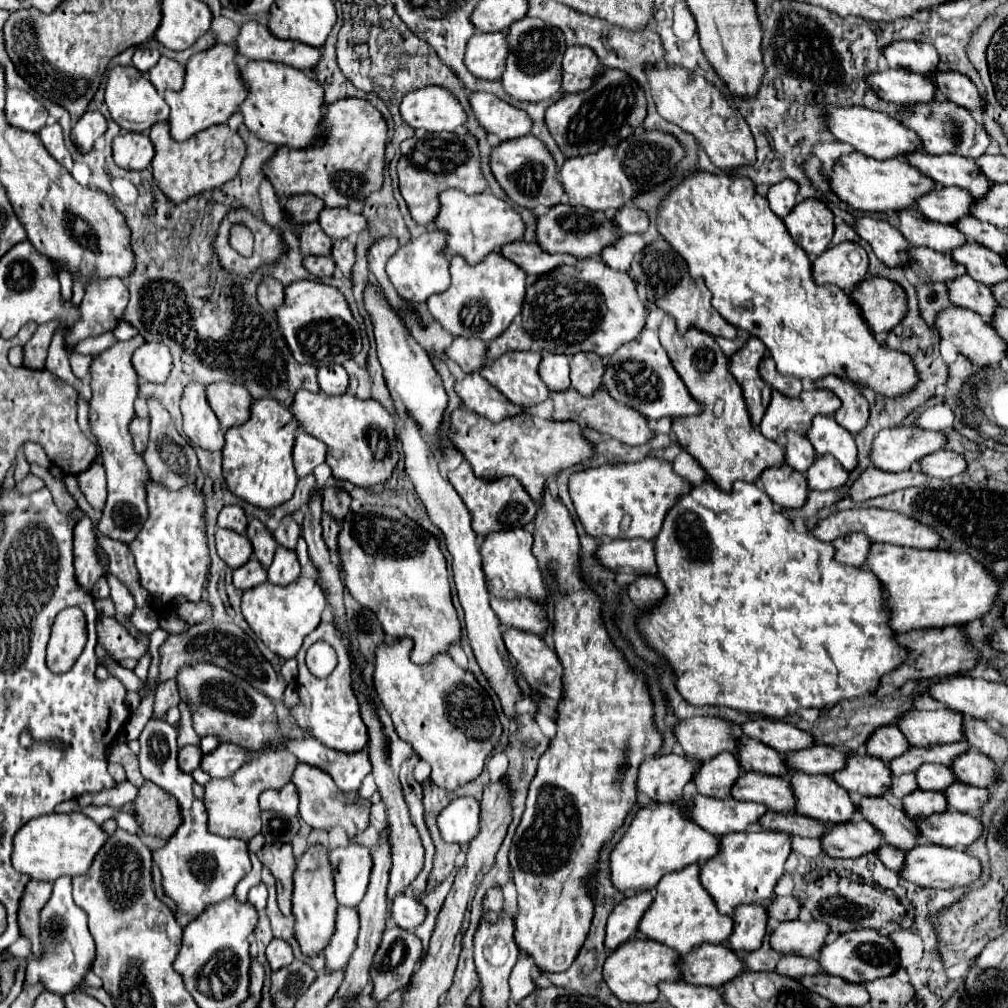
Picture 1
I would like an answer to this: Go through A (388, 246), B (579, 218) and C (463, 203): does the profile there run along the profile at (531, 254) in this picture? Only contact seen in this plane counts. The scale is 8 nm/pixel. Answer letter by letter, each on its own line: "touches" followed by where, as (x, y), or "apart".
A: apart
B: touches (554, 253)
C: touches (509, 243)

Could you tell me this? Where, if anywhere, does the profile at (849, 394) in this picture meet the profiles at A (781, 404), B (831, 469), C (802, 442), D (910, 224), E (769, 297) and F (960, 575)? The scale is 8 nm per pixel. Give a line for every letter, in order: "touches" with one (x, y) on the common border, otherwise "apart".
A: touches (835, 395)
B: apart
C: apart
D: apart
E: touches (838, 376)
F: apart

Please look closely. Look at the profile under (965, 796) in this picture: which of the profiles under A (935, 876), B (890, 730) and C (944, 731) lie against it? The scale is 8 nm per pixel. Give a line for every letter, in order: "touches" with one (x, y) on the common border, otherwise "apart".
A: apart
B: apart
C: apart

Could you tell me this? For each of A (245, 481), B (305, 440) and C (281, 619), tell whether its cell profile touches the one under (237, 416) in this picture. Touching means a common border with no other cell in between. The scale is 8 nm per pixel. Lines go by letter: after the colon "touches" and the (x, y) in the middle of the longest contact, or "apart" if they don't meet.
A: touches (246, 421)
B: apart
C: apart

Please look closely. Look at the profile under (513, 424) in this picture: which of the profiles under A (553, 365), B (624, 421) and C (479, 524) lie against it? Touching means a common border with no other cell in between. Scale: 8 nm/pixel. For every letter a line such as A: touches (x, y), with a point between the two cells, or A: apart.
A: apart
B: touches (570, 419)
C: touches (499, 478)

